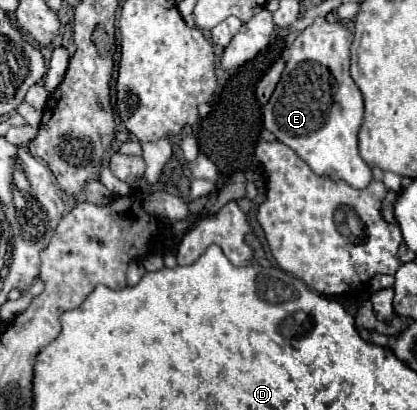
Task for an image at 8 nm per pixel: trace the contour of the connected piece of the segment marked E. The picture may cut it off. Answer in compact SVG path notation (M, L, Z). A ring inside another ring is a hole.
M316 18L314 24L304 28L290 48L286 70L264 108L264 128L270 130L278 142L290 146L318 176L342 180L352 188L366 188L372 182L370 166L358 154L358 130L364 116L364 102L358 86L350 78L350 44L352 32L342 22L328 22Z

